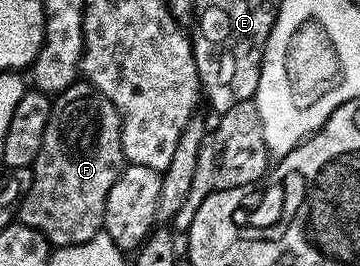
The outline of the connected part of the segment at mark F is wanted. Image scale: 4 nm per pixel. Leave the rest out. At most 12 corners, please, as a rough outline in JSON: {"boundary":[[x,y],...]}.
{"boundary":[[54,96],[18,222],[52,248],[104,230],[123,172],[119,110]]}

